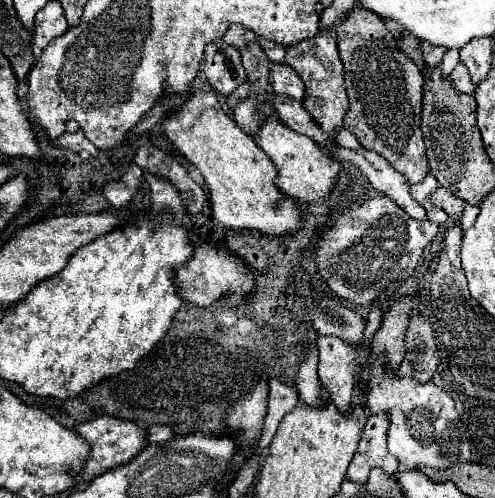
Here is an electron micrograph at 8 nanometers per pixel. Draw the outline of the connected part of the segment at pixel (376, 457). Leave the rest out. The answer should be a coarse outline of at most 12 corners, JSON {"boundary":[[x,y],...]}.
{"boundary":[[388,412],[370,414],[360,434],[348,480],[366,482],[380,466],[394,474],[398,460],[386,448]]}

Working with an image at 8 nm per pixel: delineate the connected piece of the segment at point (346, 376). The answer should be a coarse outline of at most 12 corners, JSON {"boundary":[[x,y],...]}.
{"boundary":[[318,336],[318,376],[332,404],[352,412],[356,347]]}

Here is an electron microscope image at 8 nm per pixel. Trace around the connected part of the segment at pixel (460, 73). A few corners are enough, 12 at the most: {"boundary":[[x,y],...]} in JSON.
{"boundary":[[458,64],[448,78],[452,88],[474,94],[476,86],[468,80],[468,70]]}

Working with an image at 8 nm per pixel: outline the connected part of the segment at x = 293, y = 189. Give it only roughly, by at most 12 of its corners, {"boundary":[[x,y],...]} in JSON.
{"boundary":[[274,116],[254,142],[276,188],[304,202],[330,194],[340,164]]}

